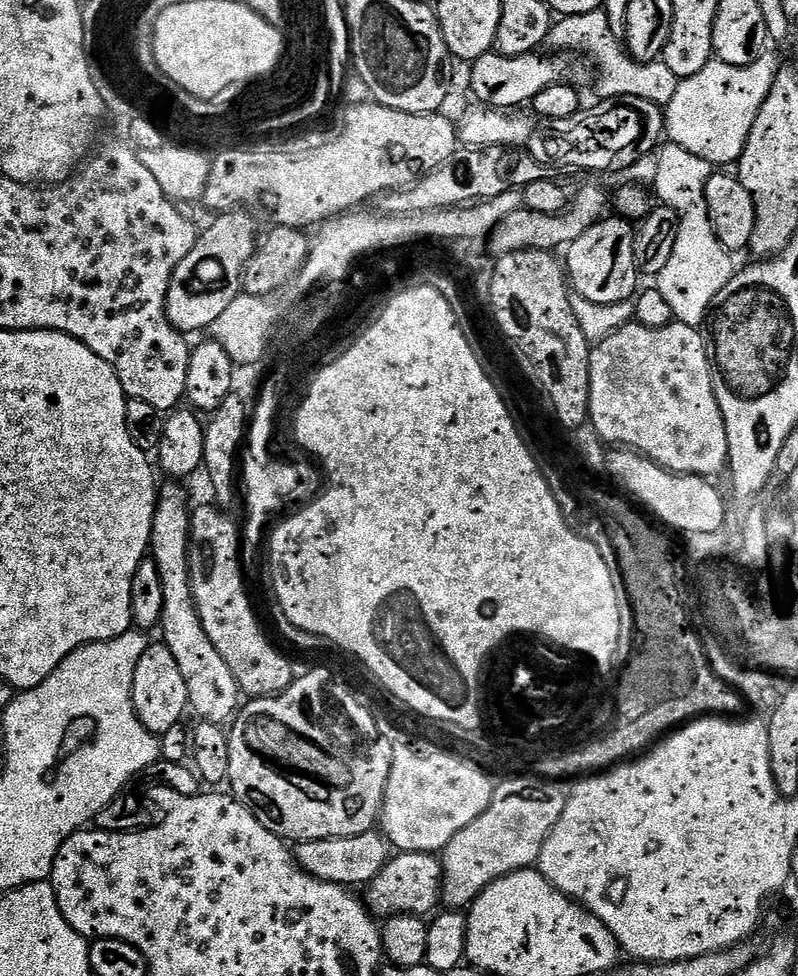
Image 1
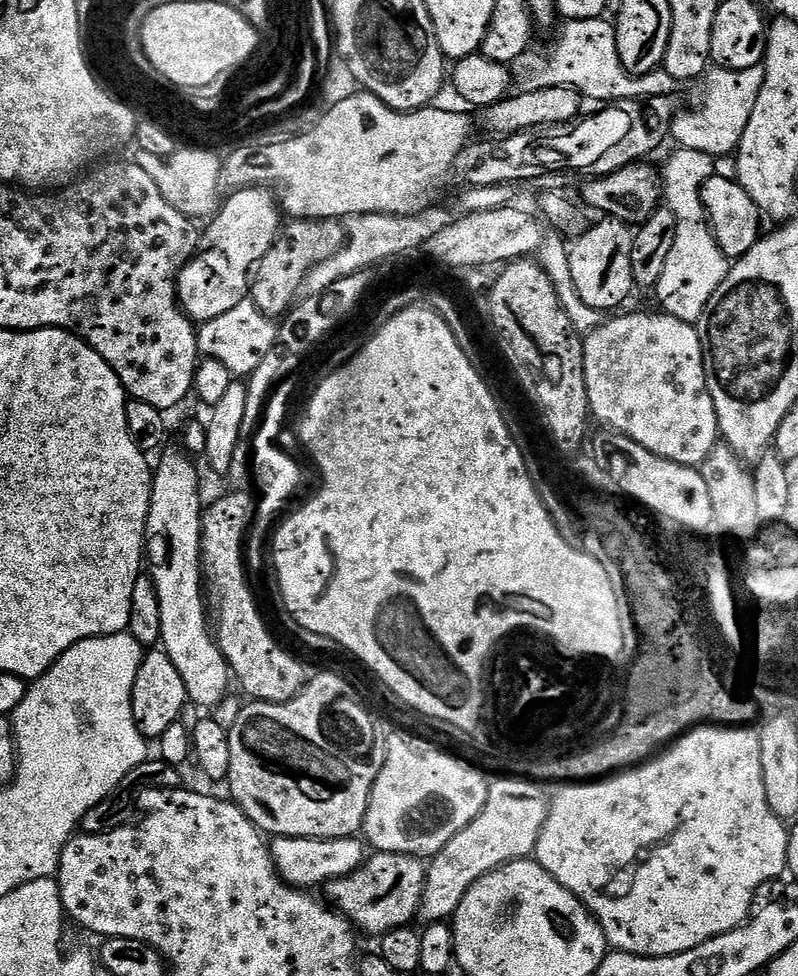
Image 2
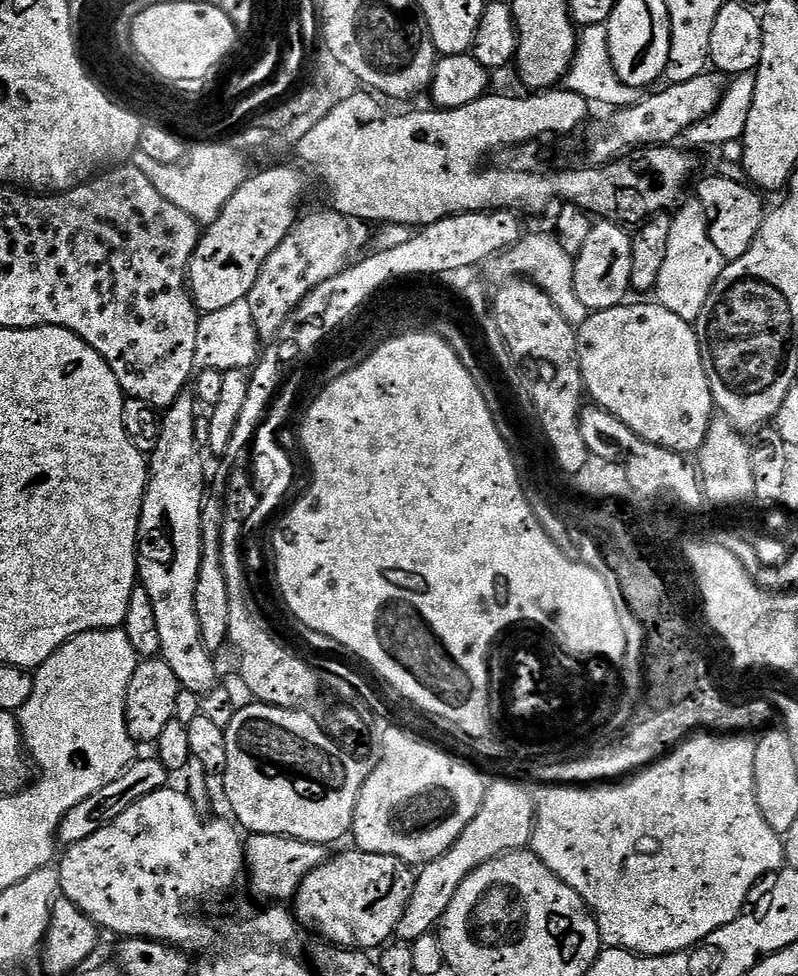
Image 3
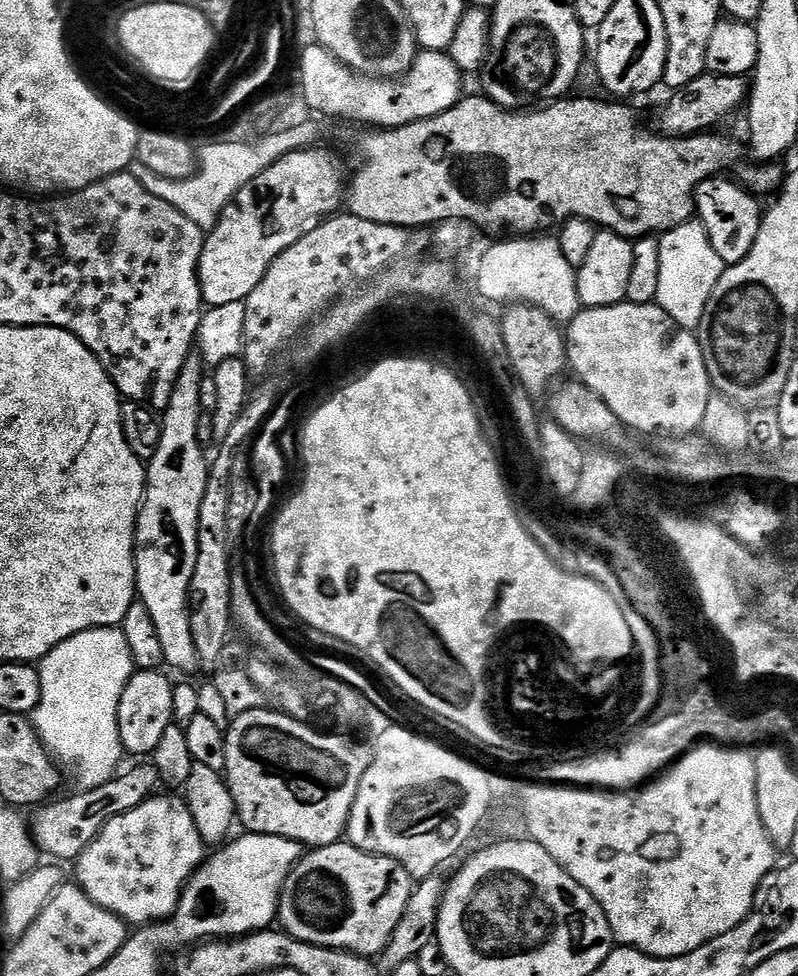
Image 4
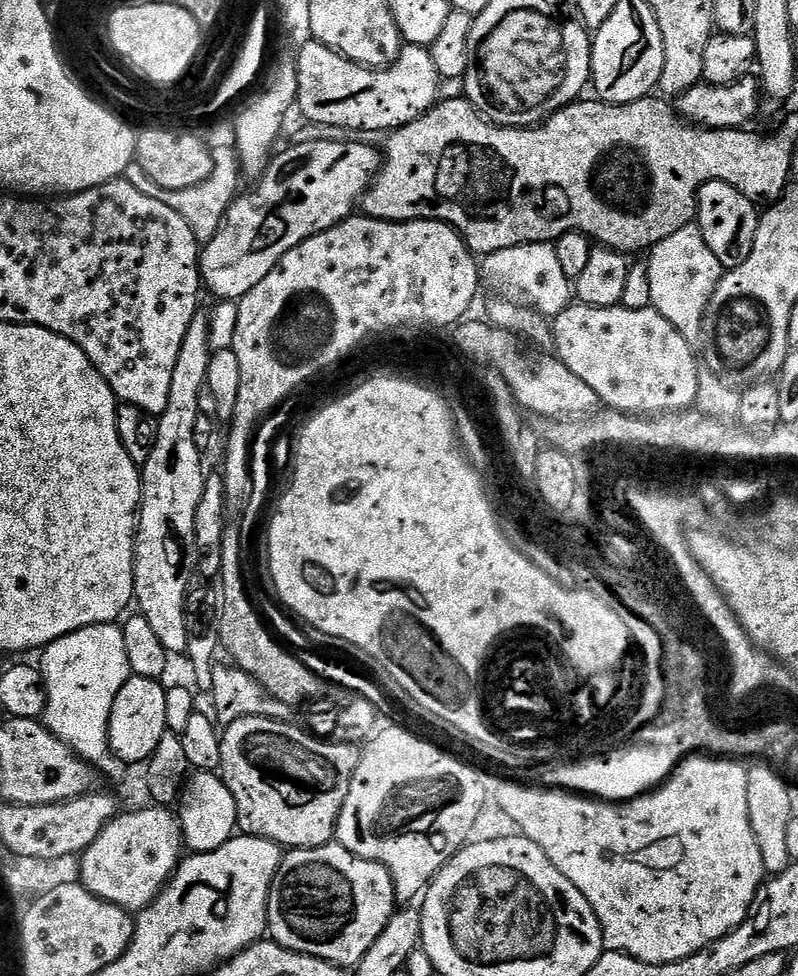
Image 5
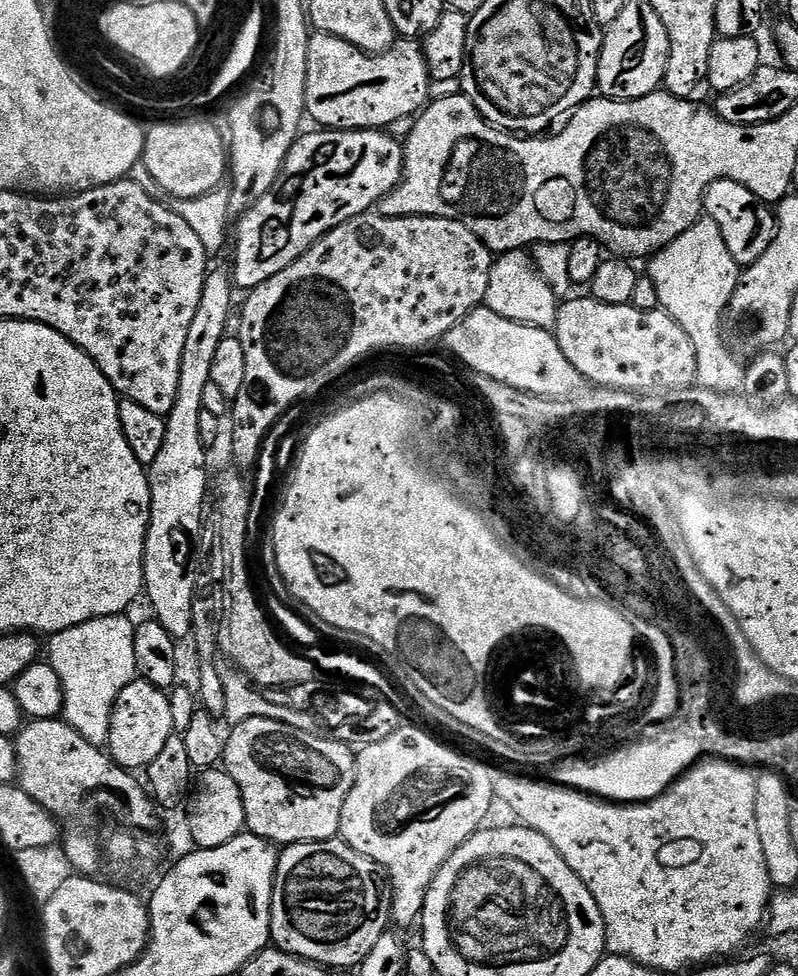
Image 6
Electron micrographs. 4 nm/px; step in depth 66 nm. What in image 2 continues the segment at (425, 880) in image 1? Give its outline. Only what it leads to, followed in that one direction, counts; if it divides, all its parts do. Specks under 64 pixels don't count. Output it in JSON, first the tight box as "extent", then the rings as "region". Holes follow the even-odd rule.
{"extent":[326,852,428,938],"region":[[[382,852],[373,857],[373,860],[372,857],[365,859],[364,865],[356,872],[337,880],[329,880],[326,900],[341,916],[347,916],[361,933],[369,932],[380,938],[384,933],[411,925],[412,919],[417,919],[428,870],[425,861],[418,856]]]}

